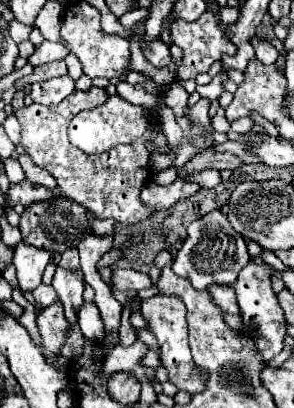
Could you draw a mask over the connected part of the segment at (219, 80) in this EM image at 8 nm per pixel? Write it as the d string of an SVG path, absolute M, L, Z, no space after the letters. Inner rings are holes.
M218 75L218 77L214 77L208 85L202 85L202 87L198 87L196 91L202 95L202 97L208 97L210 101L214 101L214 99L218 99L220 97L220 93L224 91L224 81L226 81L228 77L226 75Z

